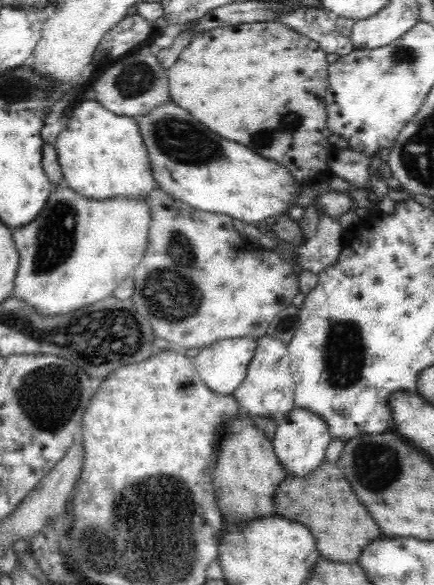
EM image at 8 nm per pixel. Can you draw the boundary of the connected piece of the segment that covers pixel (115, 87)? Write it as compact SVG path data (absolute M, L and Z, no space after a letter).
M147 46L136 49L121 56L120 60L108 68L110 72L94 82L96 101L114 114L135 117L145 115L156 104L166 103L169 98L169 82L167 71L160 68L156 55L150 53Z

